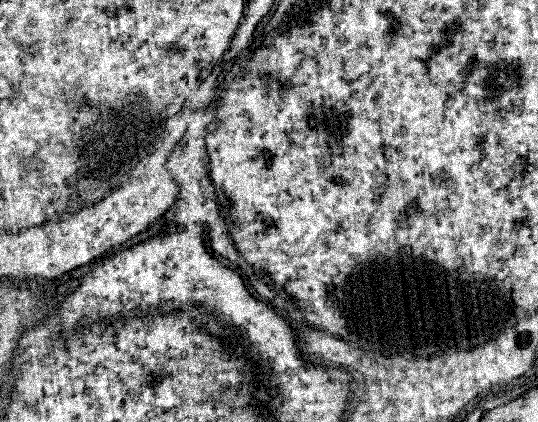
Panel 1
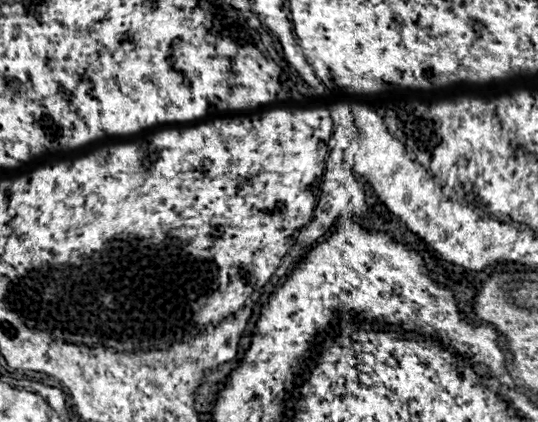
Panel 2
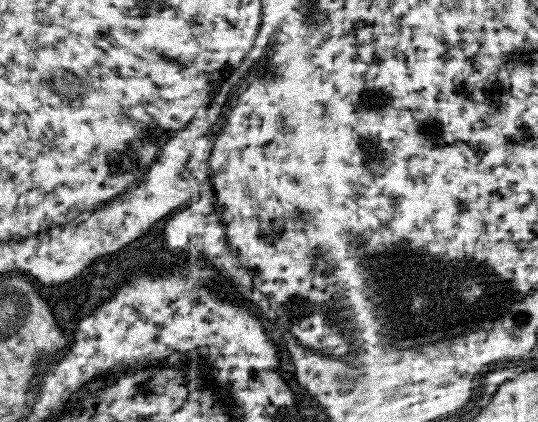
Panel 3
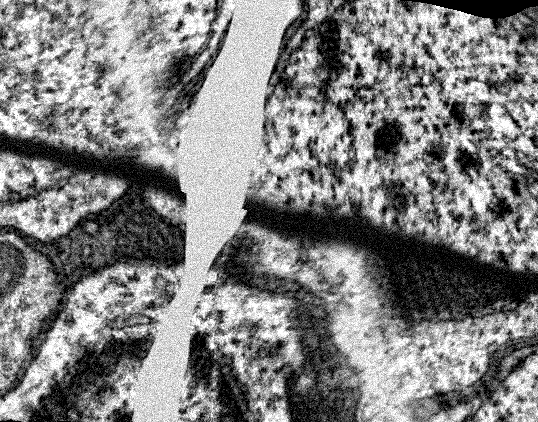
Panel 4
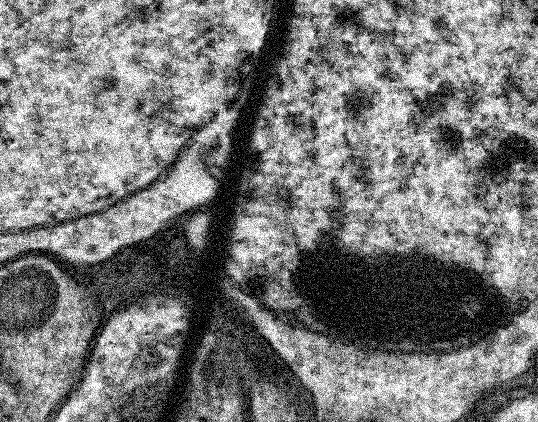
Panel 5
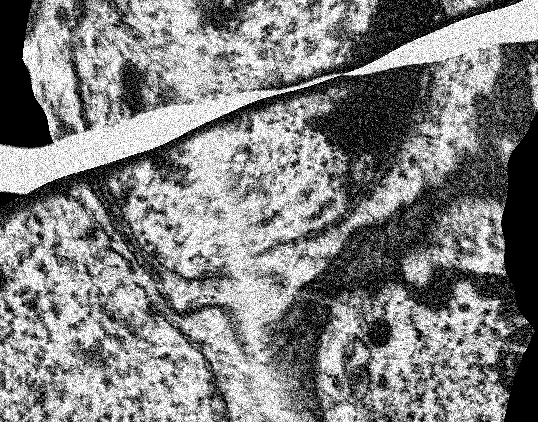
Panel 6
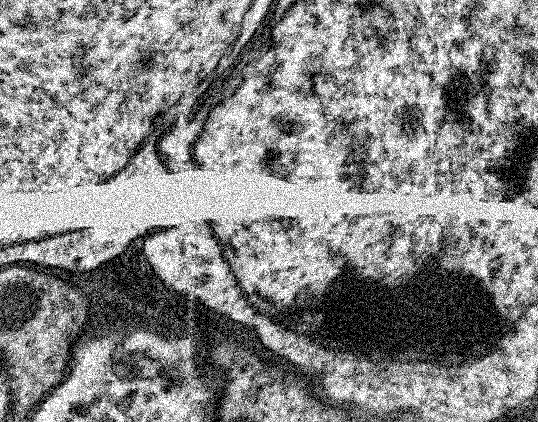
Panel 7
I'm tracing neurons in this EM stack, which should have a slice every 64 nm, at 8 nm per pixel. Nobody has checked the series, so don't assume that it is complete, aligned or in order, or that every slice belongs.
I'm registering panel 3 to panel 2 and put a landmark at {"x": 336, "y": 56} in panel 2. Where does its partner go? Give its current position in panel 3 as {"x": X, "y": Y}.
{"x": 222, "y": 44}

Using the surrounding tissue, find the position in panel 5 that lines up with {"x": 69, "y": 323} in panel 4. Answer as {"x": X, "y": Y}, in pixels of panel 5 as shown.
{"x": 102, "y": 361}

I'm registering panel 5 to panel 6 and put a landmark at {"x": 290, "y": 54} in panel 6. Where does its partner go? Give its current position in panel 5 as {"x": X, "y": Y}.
{"x": 401, "y": 185}

